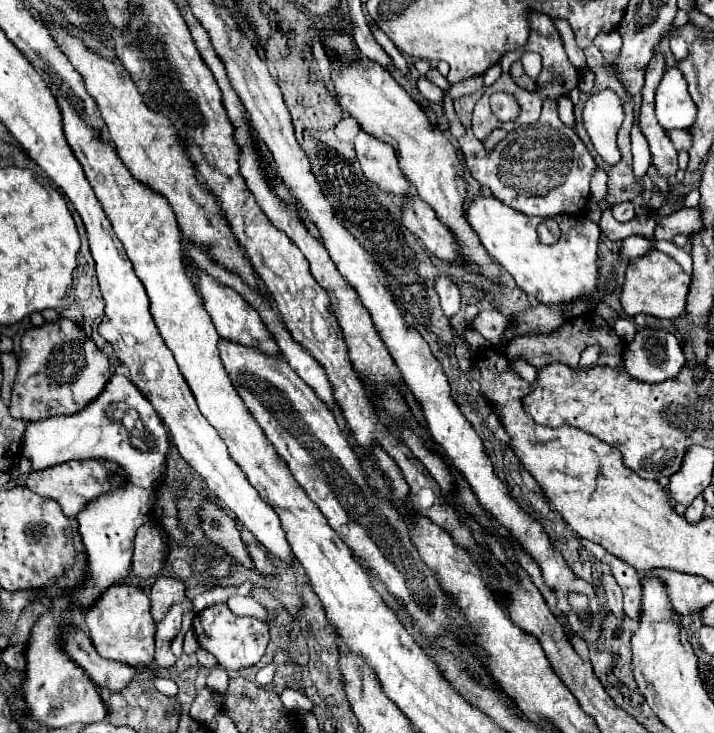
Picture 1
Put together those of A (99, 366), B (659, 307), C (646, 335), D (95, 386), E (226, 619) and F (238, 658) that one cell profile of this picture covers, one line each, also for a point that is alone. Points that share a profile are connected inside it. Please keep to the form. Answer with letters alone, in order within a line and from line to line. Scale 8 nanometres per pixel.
A D
B
C
E F

